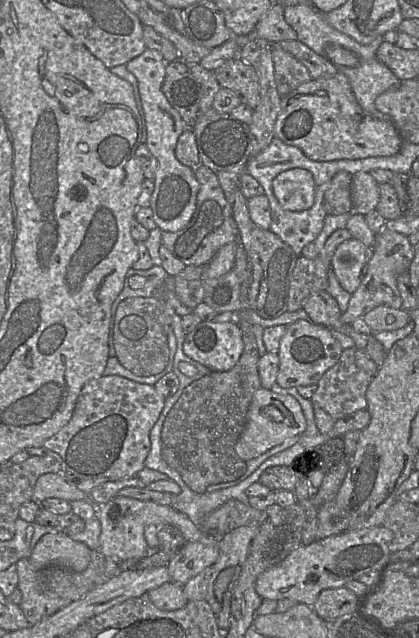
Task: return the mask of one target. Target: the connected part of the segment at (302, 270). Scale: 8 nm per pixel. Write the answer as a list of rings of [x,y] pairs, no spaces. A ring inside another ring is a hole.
[[[347,228],[334,231],[323,250],[314,259],[300,256],[295,264],[289,288],[287,312],[302,309],[305,301],[318,291],[327,291],[328,271],[337,247],[352,238]]]

